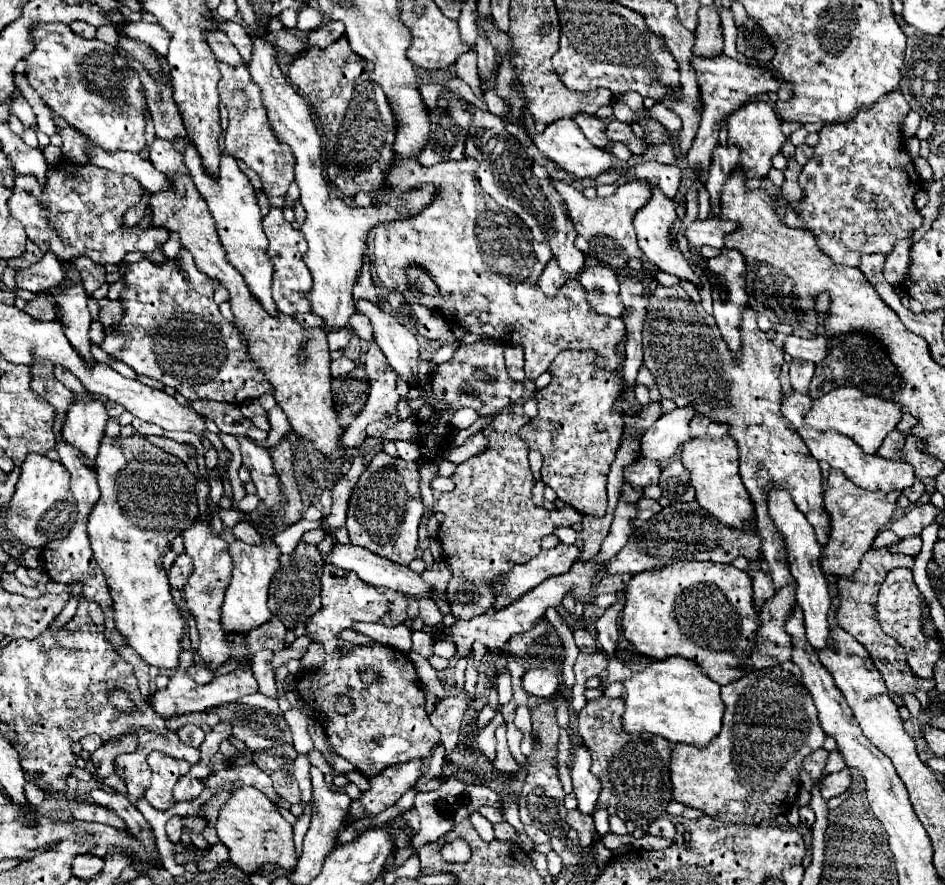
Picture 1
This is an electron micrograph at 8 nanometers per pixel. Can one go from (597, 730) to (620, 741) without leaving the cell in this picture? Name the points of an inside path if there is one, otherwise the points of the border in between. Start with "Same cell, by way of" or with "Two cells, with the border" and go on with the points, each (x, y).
Same cell, by way of (609, 736)

